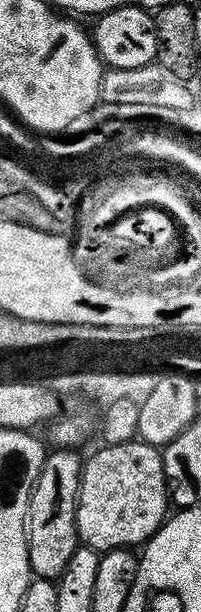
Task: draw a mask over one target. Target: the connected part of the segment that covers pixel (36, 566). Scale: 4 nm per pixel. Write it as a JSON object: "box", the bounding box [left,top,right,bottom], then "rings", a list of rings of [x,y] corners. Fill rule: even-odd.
{"box":[27,449,83,580],"rings":[[[53,449],[46,454],[45,463],[41,467],[39,477],[33,483],[33,491],[29,495],[29,514],[27,516],[27,545],[29,546],[29,570],[38,579],[58,580],[67,569],[67,561],[71,561],[71,553],[79,546],[77,537],[77,494],[81,488],[81,468],[83,466],[82,456],[77,456],[78,452],[73,449]]]}

